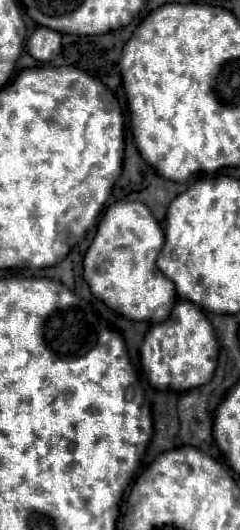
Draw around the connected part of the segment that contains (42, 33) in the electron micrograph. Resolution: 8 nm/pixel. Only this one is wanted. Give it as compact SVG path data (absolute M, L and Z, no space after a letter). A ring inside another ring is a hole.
M38 26L32 32L32 36L28 38L26 48L28 48L30 56L34 56L40 62L54 60L60 54L60 48L62 48L62 34L50 30L50 28Z

